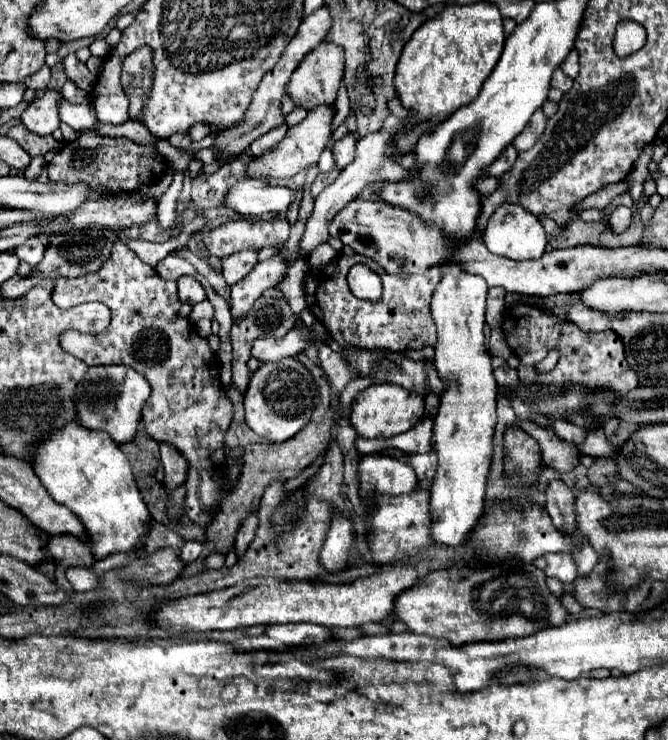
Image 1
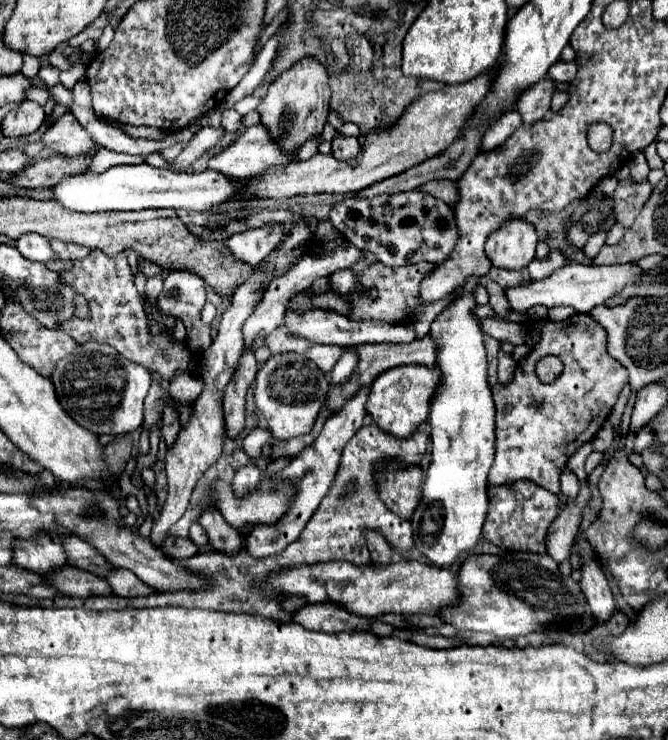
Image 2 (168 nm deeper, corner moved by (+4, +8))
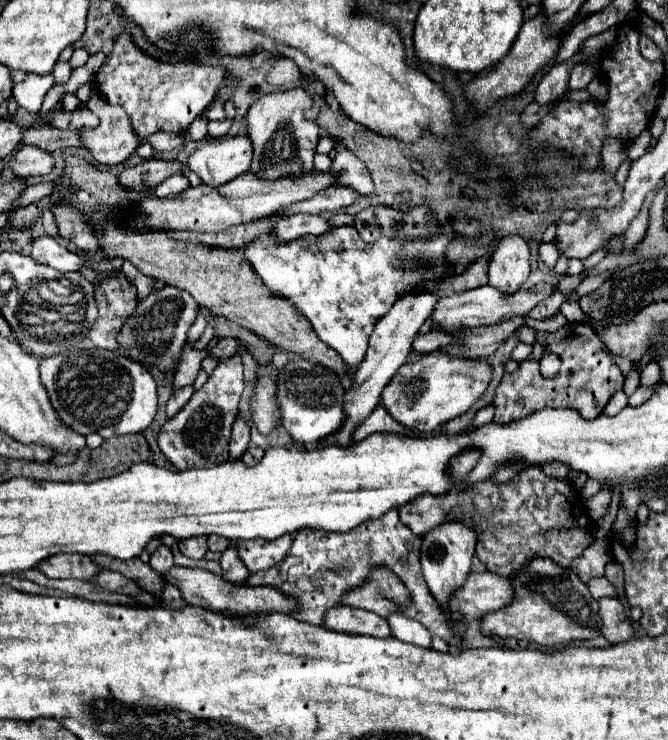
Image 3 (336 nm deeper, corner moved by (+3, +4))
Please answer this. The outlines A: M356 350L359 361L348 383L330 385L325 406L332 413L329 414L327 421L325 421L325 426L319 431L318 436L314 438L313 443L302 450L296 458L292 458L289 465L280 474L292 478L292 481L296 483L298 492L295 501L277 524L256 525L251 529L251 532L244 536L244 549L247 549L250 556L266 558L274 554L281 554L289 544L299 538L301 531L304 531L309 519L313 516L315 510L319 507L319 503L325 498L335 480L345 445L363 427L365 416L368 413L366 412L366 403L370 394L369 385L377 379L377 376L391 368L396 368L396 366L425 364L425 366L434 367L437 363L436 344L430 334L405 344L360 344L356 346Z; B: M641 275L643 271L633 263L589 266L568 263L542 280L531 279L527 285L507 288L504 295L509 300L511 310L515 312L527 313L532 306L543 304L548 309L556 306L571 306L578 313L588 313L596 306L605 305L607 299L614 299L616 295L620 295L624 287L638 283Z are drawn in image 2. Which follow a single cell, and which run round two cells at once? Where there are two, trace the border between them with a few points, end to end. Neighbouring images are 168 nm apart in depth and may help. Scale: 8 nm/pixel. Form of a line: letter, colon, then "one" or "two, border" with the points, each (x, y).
A: two, border (368, 386), (362, 386), (338, 408), (331, 411)
B: one

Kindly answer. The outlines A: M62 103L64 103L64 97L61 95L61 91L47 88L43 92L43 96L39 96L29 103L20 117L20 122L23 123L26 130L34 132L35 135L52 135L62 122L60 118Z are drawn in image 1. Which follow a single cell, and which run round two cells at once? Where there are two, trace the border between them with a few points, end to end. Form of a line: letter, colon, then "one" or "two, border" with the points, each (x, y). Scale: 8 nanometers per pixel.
A: one

